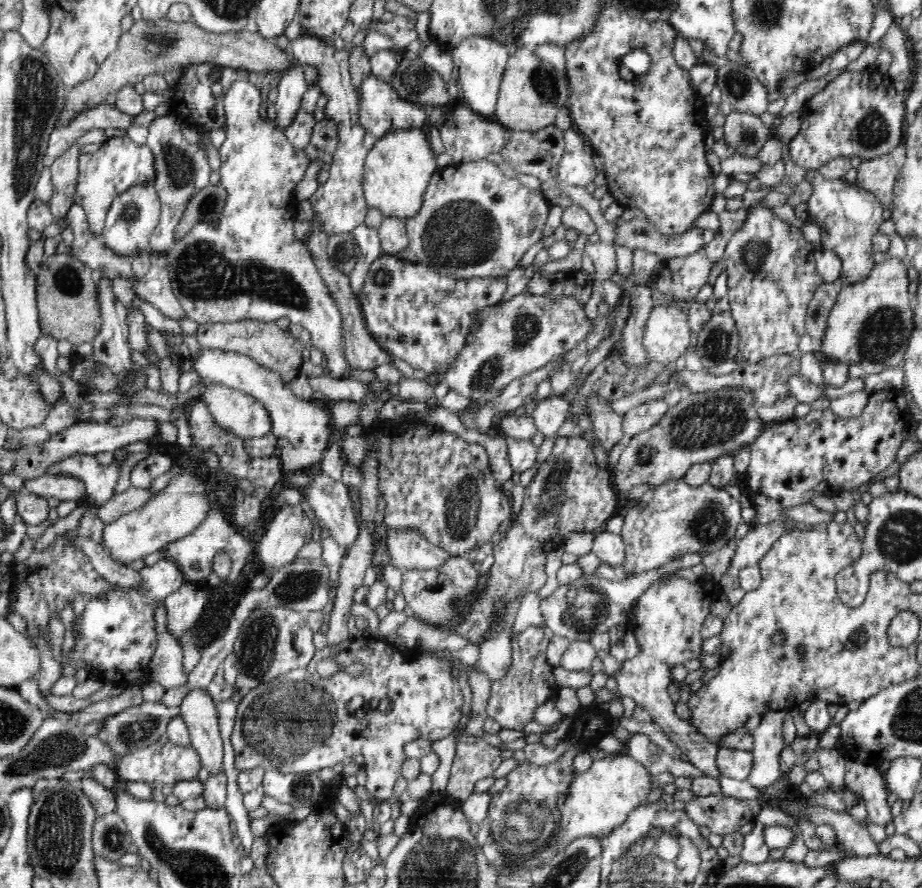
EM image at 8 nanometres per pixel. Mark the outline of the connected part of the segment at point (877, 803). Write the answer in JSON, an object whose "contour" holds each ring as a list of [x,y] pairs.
{"contour":[[[850,761],[845,763],[845,786],[859,794],[864,800],[869,819],[875,824],[885,827],[893,822],[892,812],[886,797],[889,795],[884,774],[877,765],[866,765],[862,762]]]}

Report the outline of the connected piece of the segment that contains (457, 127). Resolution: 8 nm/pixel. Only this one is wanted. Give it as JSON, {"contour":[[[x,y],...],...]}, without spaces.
{"contour":[[[462,106],[452,112],[448,122],[440,128],[442,143],[446,146],[446,153],[454,159],[456,164],[468,163],[486,159],[490,154],[498,154],[510,141],[511,132],[501,126],[496,120],[480,116],[474,113],[468,106]]]}

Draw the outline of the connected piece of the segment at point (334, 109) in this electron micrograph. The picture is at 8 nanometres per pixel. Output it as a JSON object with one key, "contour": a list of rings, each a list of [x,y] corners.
{"contour":[[[304,34],[291,40],[289,51],[300,63],[317,68],[318,87],[321,94],[328,97],[324,114],[337,125],[338,142],[332,154],[329,178],[316,188],[316,192],[308,198],[308,201],[314,209],[314,218],[317,218],[318,227],[322,232],[326,232],[328,236],[340,233],[351,234],[354,228],[365,223],[369,210],[363,195],[363,172],[369,151],[363,146],[366,130],[360,125],[360,99],[350,78],[349,53],[344,48],[336,49],[332,43],[320,40],[320,37]]]}

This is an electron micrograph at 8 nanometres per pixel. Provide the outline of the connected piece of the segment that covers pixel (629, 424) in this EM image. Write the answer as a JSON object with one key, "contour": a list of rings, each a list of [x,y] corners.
{"contour":[[[653,399],[623,414],[623,433],[632,438],[639,432],[650,430],[668,414],[669,406],[662,399]]]}

